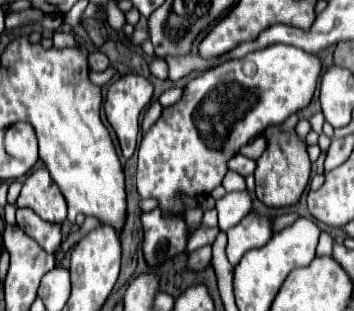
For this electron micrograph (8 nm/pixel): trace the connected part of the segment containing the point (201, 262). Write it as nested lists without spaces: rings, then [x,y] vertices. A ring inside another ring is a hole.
[[[206,245],[194,253],[190,253],[190,261],[188,261],[188,269],[200,271],[210,263],[212,257],[212,246]]]

